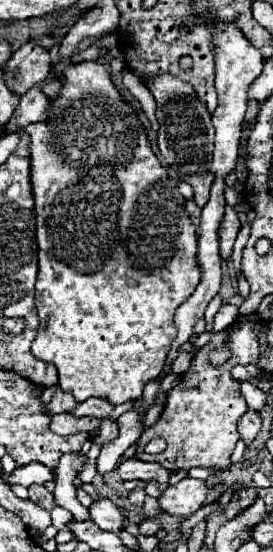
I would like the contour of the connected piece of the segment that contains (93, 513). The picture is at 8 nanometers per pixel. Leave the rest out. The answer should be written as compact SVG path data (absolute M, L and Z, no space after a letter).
M99 498L91 504L89 508L89 516L91 520L101 528L101 530L109 530L109 532L117 532L119 528L123 528L123 516L121 510L109 500L109 498Z

